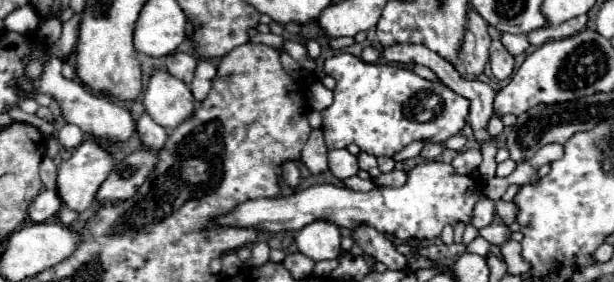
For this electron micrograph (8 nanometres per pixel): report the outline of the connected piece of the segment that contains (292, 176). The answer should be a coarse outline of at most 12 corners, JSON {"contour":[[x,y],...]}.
{"contour":[[298,163],[282,165],[282,181],[296,189],[300,185]]}

